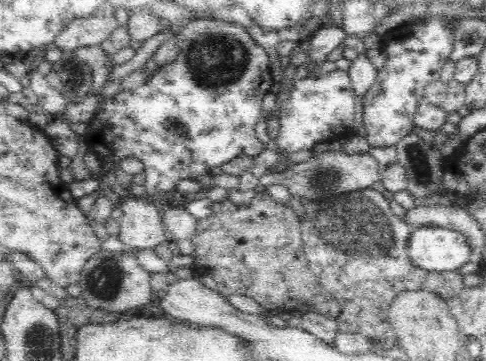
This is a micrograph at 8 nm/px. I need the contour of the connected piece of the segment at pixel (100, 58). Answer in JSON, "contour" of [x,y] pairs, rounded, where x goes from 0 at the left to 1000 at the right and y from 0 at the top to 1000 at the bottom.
{"contour":[[[206,125],[154,127],[148,130],[146,141],[185,186],[189,202],[185,252],[195,260],[210,258],[208,241],[218,227],[233,183],[237,183],[230,158],[222,155]]]}

